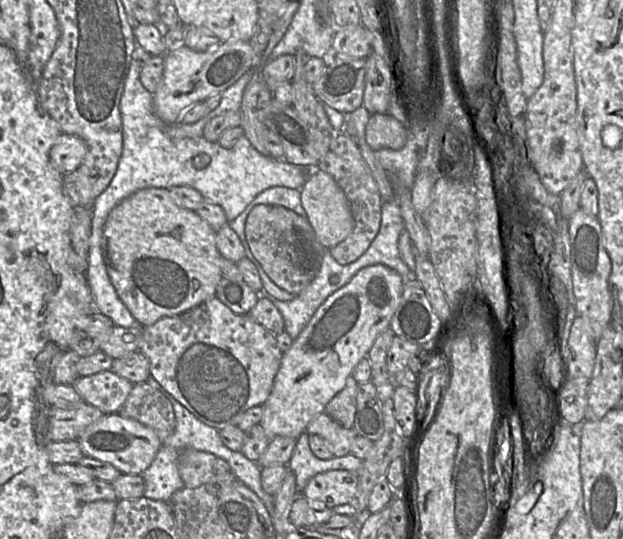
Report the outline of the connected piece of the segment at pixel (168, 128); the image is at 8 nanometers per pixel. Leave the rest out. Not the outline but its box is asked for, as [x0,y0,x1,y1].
[86,59,314,328]

